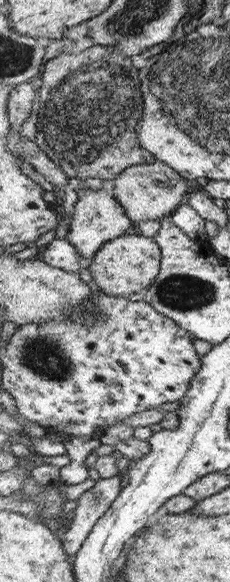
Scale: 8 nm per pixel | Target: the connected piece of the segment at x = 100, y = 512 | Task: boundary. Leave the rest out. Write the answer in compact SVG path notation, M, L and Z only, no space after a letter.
M122 475L108 479L100 478L93 488L77 499L75 516L68 530L60 538L64 541L66 553L71 558L78 556L86 541L89 541L98 521L104 518L104 515L116 503L123 489Z

